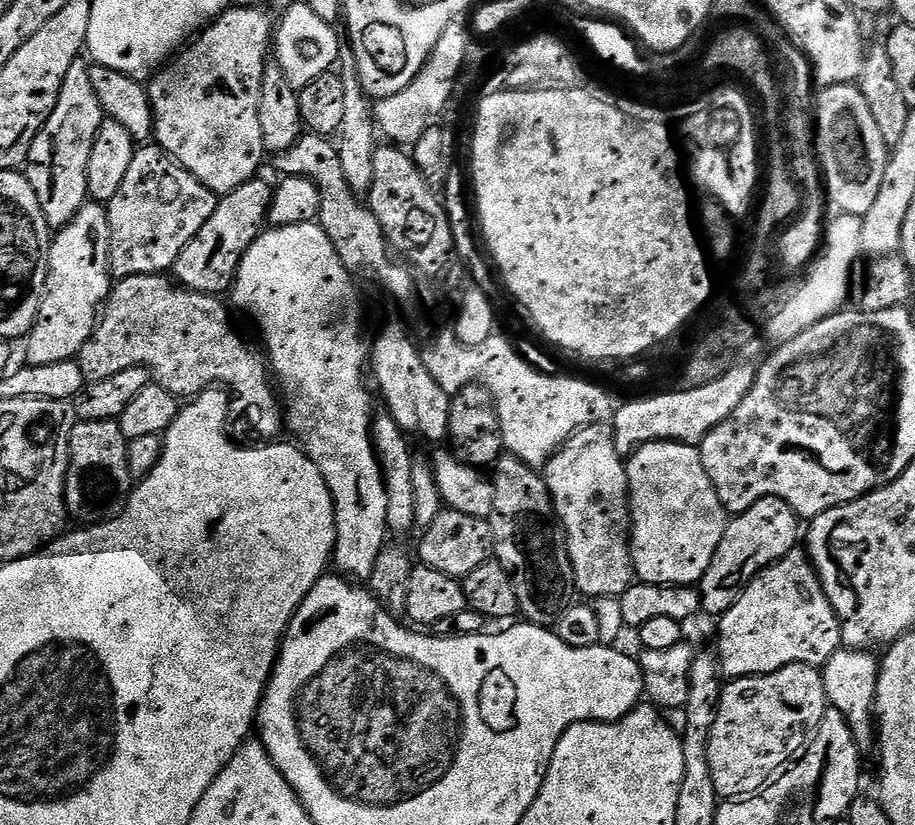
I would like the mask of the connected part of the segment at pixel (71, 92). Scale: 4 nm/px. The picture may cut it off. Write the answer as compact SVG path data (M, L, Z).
M84 58L75 60L62 82L54 114L46 118L30 146L26 165L30 186L38 194L38 206L42 206L42 214L53 230L65 228L74 214L89 203L90 150L105 119L102 102L98 102L98 94L94 94L94 84L90 82L89 61Z

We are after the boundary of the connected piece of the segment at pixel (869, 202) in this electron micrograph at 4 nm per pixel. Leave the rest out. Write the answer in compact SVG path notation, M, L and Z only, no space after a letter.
M855 83L835 84L823 89L819 96L814 104L815 153L822 169L827 199L831 207L833 204L840 208L836 210L843 215L862 218L878 199L890 146L878 130L874 113Z

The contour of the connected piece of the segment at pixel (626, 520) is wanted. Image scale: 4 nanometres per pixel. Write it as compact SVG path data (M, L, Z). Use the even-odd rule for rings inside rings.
M611 423L591 424L574 433L553 454L542 472L548 492L556 506L556 515L568 538L568 553L576 579L576 591L581 597L619 597L634 583L632 571L632 510L628 494L628 469L625 457L618 454L616 431Z

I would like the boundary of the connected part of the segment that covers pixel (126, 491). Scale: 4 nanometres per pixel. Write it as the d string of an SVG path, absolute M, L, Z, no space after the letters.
M81 420L72 426L68 443L68 477L64 483L64 506L69 517L72 516L84 526L100 524L119 516L124 510L128 495L132 492L134 481L130 474L128 461L128 439L122 434L119 420L102 420L90 422Z

